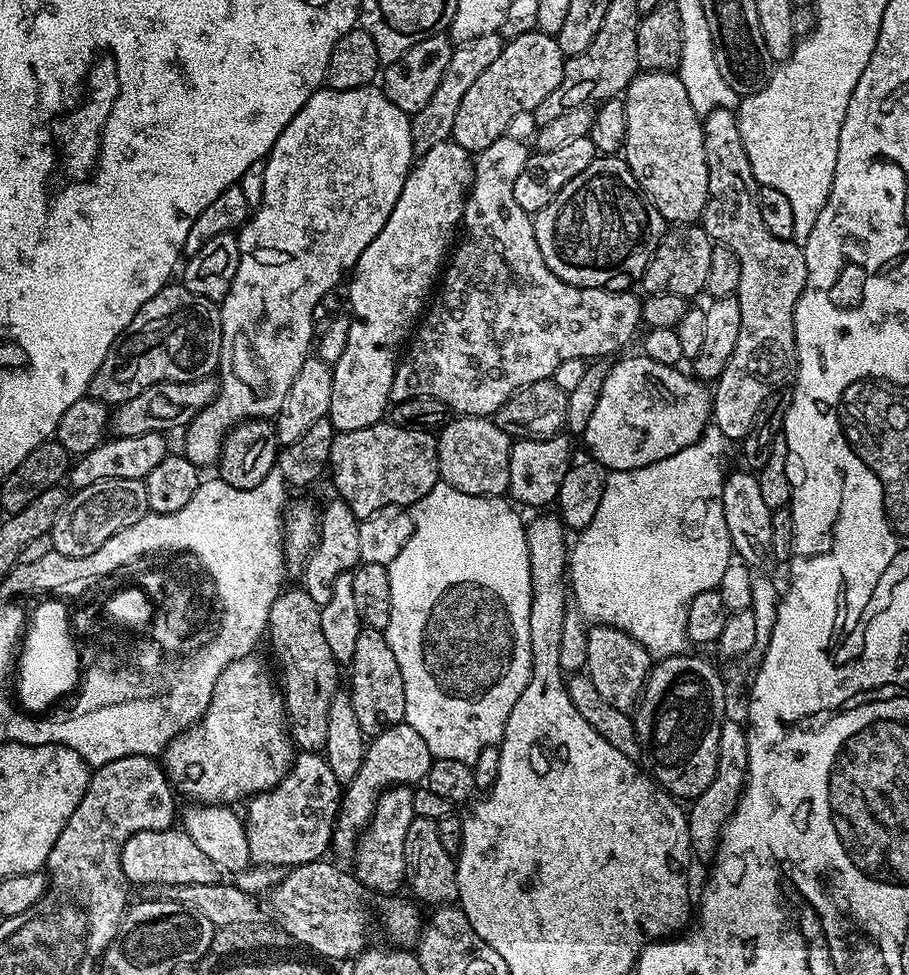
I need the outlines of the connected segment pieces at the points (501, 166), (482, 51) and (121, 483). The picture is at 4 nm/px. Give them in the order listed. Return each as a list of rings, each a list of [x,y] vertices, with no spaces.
[[[502,135],[494,142],[490,142],[490,146],[486,146],[486,150],[475,153],[472,169],[472,190],[468,193],[468,199],[464,202],[464,218],[462,221],[464,241],[460,245],[458,245],[459,243],[455,245],[450,256],[450,263],[439,281],[438,291],[435,293],[430,307],[423,313],[422,319],[407,345],[407,348],[409,347],[408,353],[406,353],[406,348],[403,355],[399,357],[394,382],[392,383],[393,401],[409,400],[415,396],[429,396],[441,400],[453,413],[462,416],[491,417],[521,388],[530,386],[539,380],[549,379],[554,374],[554,370],[558,370],[558,366],[562,366],[562,362],[566,362],[566,358],[582,358],[585,361],[589,358],[608,358],[604,356],[618,351],[635,334],[636,327],[641,327],[640,306],[642,300],[639,295],[636,297],[632,292],[608,292],[612,290],[607,287],[579,288],[566,283],[562,278],[558,278],[558,274],[554,274],[550,270],[550,266],[546,266],[546,258],[542,258],[542,250],[538,250],[533,217],[524,212],[522,206],[518,206],[518,202],[514,202],[514,178],[518,178],[518,174],[522,174],[522,166],[528,161],[530,149],[518,137],[512,135]]]
[[[490,32],[482,34],[465,44],[457,44],[452,49],[450,62],[446,62],[446,70],[442,74],[442,82],[438,82],[438,90],[434,90],[434,98],[422,106],[412,117],[412,151],[416,154],[422,154],[426,150],[434,150],[444,140],[451,137],[454,130],[454,117],[458,115],[458,102],[466,95],[466,90],[474,86],[474,81],[478,79],[478,74],[502,54],[505,37],[500,32]]]
[[[106,478],[85,488],[75,489],[65,499],[58,518],[54,518],[51,530],[52,551],[70,558],[82,558],[94,554],[106,538],[114,538],[118,530],[134,526],[138,518],[148,515],[146,486],[143,480],[134,478]]]

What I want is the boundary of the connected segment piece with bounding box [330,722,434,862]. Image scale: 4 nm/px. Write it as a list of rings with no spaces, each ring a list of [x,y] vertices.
[[[405,722],[388,727],[369,741],[361,769],[341,795],[330,845],[337,861],[351,861],[355,857],[356,843],[360,839],[360,833],[368,827],[373,810],[376,809],[376,797],[380,792],[388,787],[414,786],[425,781],[433,759],[426,742],[419,737],[418,730]]]

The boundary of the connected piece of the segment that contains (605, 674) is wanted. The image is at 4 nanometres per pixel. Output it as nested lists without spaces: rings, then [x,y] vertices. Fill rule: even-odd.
[[[598,624],[588,628],[586,642],[586,674],[594,682],[598,694],[610,702],[610,706],[618,706],[618,710],[631,713],[635,709],[648,674],[652,671],[653,657],[630,634],[612,628],[608,624]]]

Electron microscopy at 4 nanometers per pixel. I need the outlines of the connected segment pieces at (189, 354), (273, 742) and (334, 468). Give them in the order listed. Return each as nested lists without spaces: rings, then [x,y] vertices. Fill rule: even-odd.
[[[169,283],[138,310],[130,326],[113,342],[90,382],[88,396],[115,406],[142,394],[146,386],[207,380],[219,369],[221,350],[219,307],[194,295],[183,283]]]
[[[258,654],[224,667],[200,721],[176,735],[162,753],[169,784],[181,797],[189,796],[189,801],[204,806],[232,806],[235,800],[244,802],[259,792],[269,792],[288,775],[293,763],[284,697]]]
[[[391,422],[366,426],[362,430],[337,432],[330,450],[330,477],[336,483],[335,495],[354,510],[357,518],[373,516],[388,504],[415,506],[440,480],[440,467],[436,453],[436,436],[423,428],[402,428]]]

